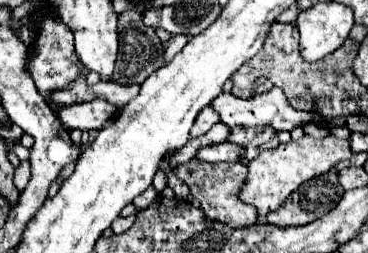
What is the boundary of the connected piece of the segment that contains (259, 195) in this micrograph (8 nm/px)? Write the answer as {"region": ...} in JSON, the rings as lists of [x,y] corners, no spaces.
{"region":[[[304,135],[298,141],[280,143],[276,149],[262,151],[256,159],[252,159],[248,163],[248,177],[246,177],[238,197],[244,203],[254,205],[258,209],[260,217],[266,217],[270,211],[278,209],[290,197],[290,193],[294,189],[298,189],[304,181],[330,171],[338,161],[348,159],[350,155],[352,155],[350,143],[342,141],[334,135],[328,135],[326,139],[320,139],[320,141],[310,135]]]}

